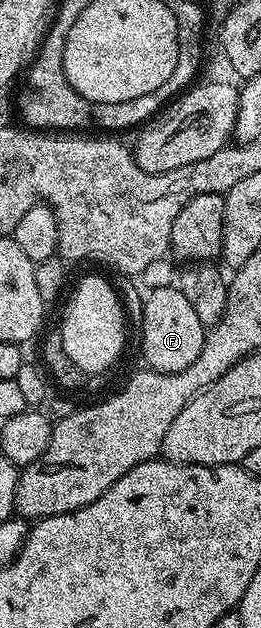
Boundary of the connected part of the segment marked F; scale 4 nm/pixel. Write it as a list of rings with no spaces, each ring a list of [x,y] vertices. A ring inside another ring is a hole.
[[[161,287],[150,290],[143,301],[143,357],[146,368],[156,373],[185,371],[189,363],[201,355],[205,327],[193,311],[193,303],[185,299],[178,287]]]

